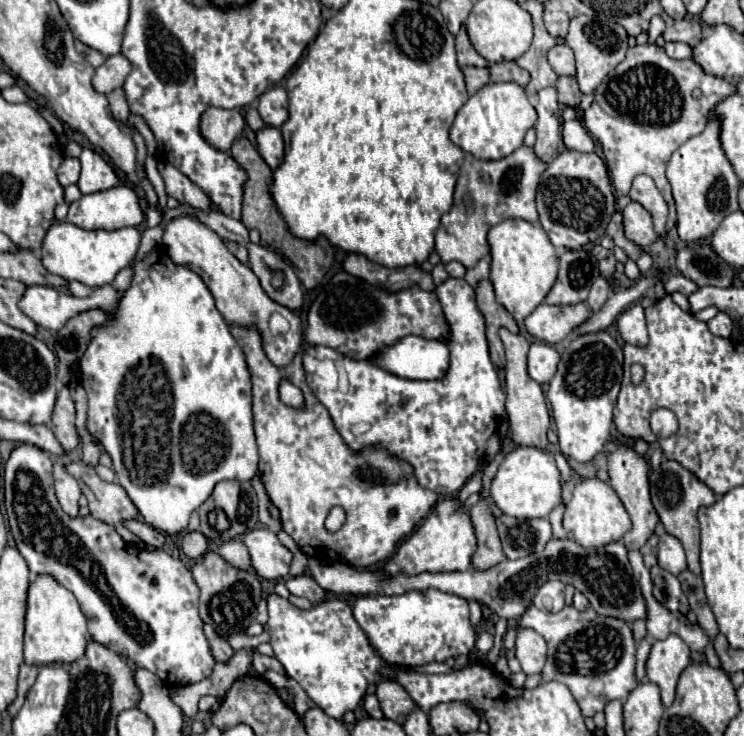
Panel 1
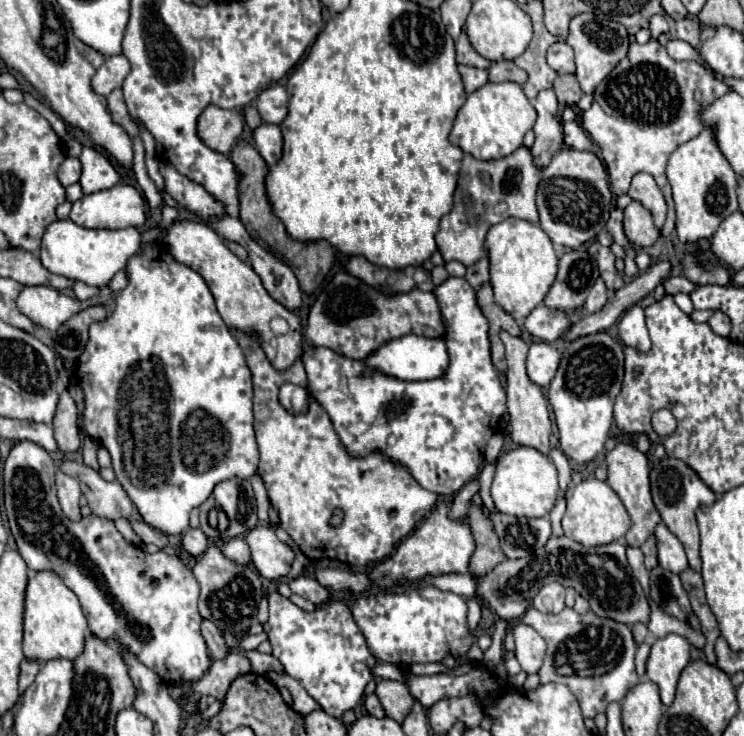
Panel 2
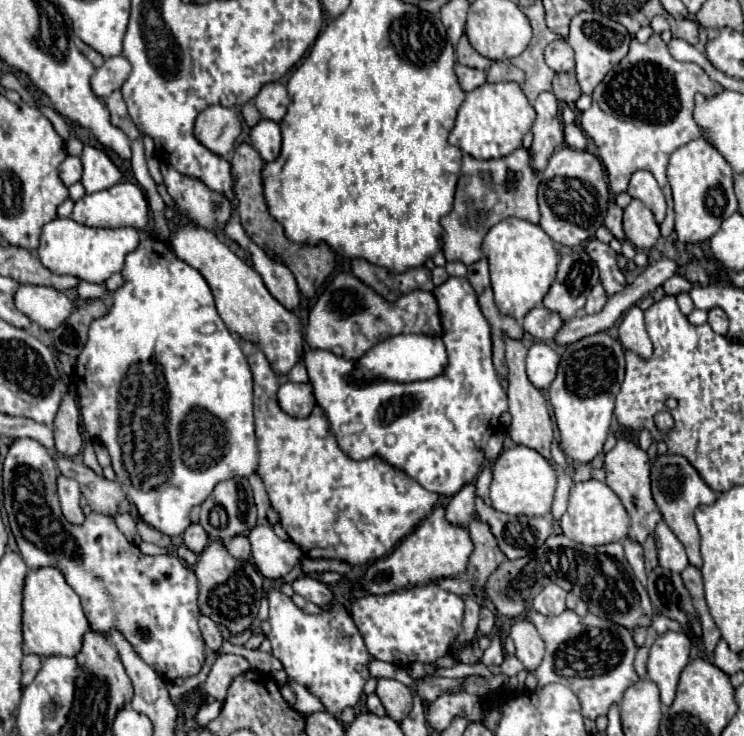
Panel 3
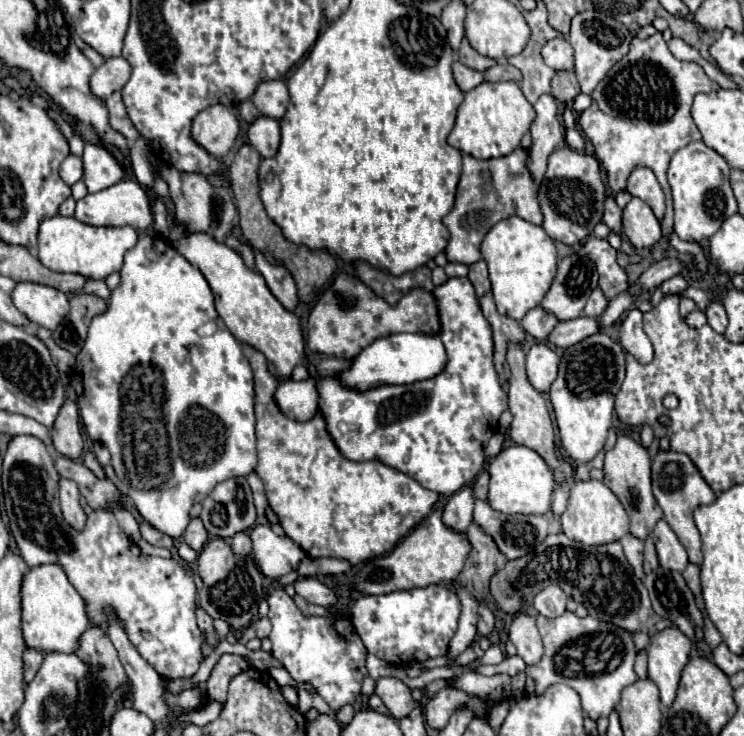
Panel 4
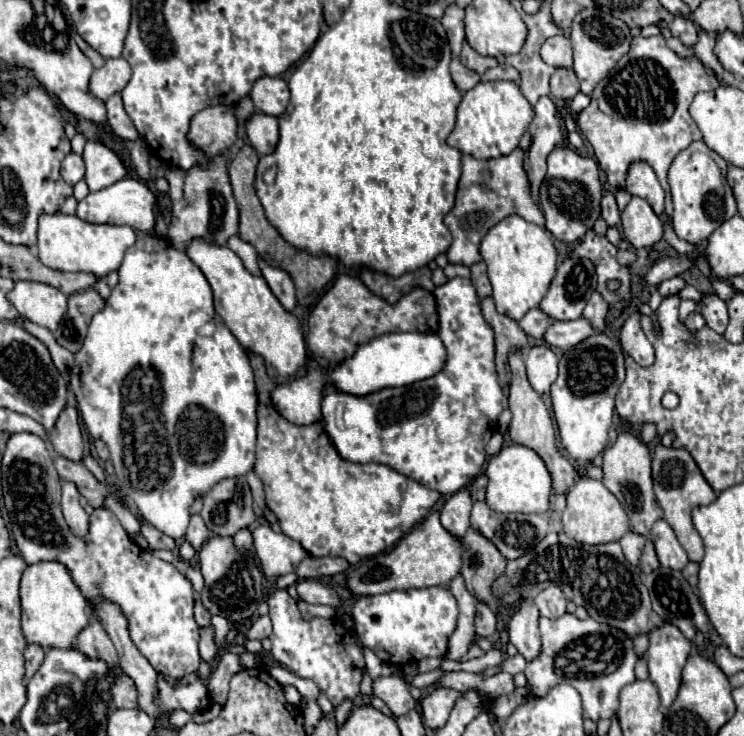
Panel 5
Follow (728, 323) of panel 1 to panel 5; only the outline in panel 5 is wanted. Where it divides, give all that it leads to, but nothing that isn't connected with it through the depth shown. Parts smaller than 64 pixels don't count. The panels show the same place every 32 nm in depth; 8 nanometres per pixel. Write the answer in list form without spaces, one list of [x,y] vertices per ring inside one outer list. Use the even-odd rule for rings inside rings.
[[[702,294],[700,300],[700,314],[706,320],[706,326],[712,328],[714,332],[724,334],[724,330],[728,328],[728,306],[724,300],[720,300],[716,294]]]

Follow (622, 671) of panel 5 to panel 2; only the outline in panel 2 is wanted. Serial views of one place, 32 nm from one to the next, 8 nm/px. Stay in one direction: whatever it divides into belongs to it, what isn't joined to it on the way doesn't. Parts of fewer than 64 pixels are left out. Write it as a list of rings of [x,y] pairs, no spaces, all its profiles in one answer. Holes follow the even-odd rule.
[[[530,608],[522,616],[522,622],[538,630],[548,646],[544,664],[538,670],[540,684],[566,684],[578,698],[582,714],[586,718],[604,714],[610,702],[620,702],[626,692],[638,682],[634,670],[636,644],[628,626],[592,614],[580,616],[572,608],[564,608],[560,614],[542,614],[536,608]]]

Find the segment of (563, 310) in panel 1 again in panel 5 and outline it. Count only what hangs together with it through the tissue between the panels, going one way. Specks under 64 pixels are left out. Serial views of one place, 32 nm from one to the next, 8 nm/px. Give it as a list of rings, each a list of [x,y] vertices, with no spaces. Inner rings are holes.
[[[532,308],[518,324],[520,324],[520,328],[528,334],[528,336],[532,336],[532,338],[542,338],[544,336],[544,332],[546,332],[546,328],[552,324],[554,320],[552,318],[548,318],[542,310],[538,310],[538,308]]]

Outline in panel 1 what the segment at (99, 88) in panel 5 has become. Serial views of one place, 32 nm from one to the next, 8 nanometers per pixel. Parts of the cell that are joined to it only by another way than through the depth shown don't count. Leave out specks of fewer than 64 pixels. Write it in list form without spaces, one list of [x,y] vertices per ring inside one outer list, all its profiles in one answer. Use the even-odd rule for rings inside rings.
[[[122,54],[108,56],[106,62],[100,68],[96,68],[92,86],[100,94],[110,94],[112,90],[116,90],[124,84],[128,74],[130,74],[130,62]]]

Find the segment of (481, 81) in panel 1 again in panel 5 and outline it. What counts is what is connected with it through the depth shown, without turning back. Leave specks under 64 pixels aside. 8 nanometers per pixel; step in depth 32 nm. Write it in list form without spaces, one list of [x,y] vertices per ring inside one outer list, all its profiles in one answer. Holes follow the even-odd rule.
[[[452,58],[452,62],[450,62],[450,74],[452,74],[452,80],[454,80],[456,88],[462,90],[462,92],[474,88],[480,82],[480,76],[476,72],[464,68],[458,58]]]

